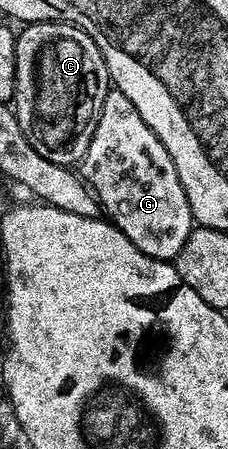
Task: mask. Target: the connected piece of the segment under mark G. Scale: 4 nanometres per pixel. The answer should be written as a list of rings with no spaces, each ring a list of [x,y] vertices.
[[[112,88],[102,104],[97,128],[78,173],[96,196],[107,221],[122,231],[146,256],[163,262],[174,260],[194,228],[190,204],[178,180],[170,152],[154,136],[150,124],[138,116],[127,96]]]

